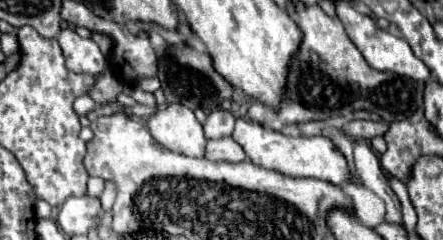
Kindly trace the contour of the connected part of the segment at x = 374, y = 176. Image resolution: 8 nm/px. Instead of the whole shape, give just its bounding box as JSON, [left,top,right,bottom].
[355,140,401,224]

